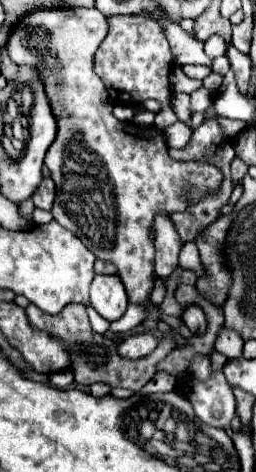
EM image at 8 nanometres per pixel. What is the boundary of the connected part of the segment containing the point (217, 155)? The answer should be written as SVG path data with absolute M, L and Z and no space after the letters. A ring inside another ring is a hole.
M203 121L201 127L193 131L191 141L183 149L169 149L169 155L179 161L203 161L219 167L223 171L221 191L227 195L233 191L229 165L235 157L235 151L231 141L225 141L225 137L221 137L217 121Z

